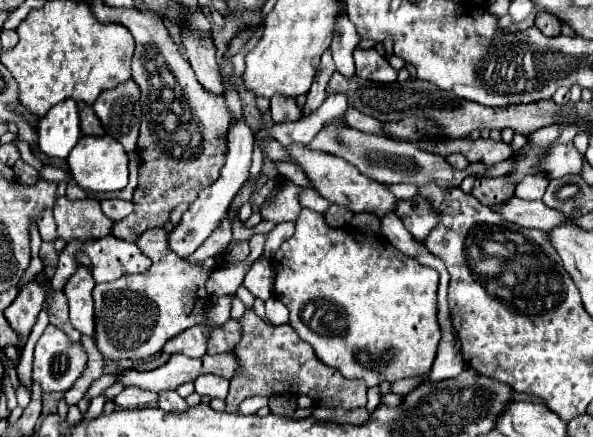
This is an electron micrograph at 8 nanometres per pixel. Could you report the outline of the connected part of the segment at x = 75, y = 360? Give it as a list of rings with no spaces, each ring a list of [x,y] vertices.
[[[48,325],[42,333],[42,337],[36,343],[34,349],[34,375],[32,379],[38,381],[44,389],[44,393],[50,391],[68,391],[74,381],[84,373],[88,365],[88,353],[84,351],[82,343],[74,343],[66,337],[66,333],[62,333],[62,329]]]

